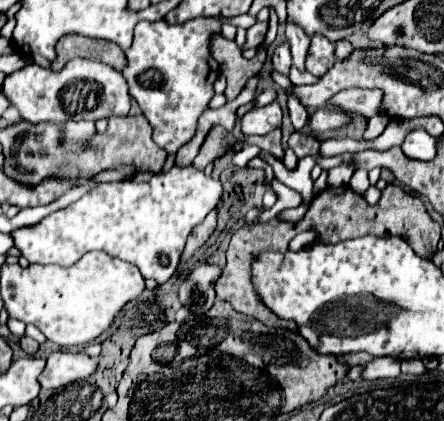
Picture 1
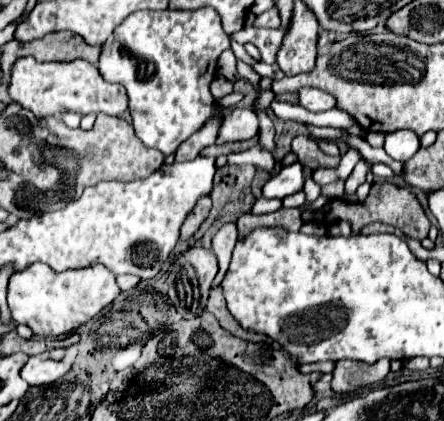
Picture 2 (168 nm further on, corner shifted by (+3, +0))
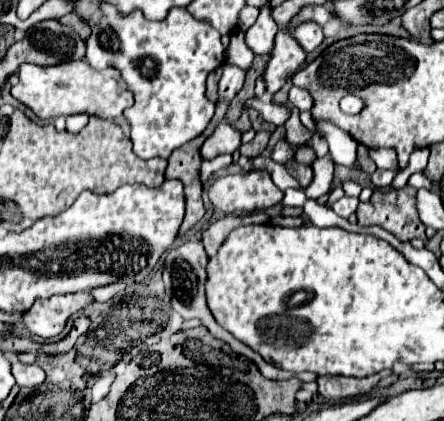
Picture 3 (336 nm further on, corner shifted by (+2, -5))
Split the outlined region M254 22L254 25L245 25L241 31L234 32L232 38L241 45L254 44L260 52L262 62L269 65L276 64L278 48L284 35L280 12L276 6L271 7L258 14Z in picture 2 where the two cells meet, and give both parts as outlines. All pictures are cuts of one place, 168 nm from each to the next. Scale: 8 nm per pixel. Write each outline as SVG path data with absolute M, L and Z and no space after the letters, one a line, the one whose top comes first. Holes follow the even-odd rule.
M276 6L271 7L269 10L261 14L258 14L254 22L254 25L258 26L259 28L283 29L281 25L280 12L278 12Z
M245 25L241 31L234 32L232 38L237 43L254 44L258 48L262 62L266 64L276 64L278 48L281 46L283 29L259 28L256 25Z

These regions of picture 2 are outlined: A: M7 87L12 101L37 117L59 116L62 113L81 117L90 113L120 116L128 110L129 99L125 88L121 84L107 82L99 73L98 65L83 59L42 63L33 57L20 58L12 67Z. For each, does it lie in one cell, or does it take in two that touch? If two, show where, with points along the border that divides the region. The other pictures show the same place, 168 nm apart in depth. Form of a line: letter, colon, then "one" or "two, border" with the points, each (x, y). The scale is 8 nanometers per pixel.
A: one

